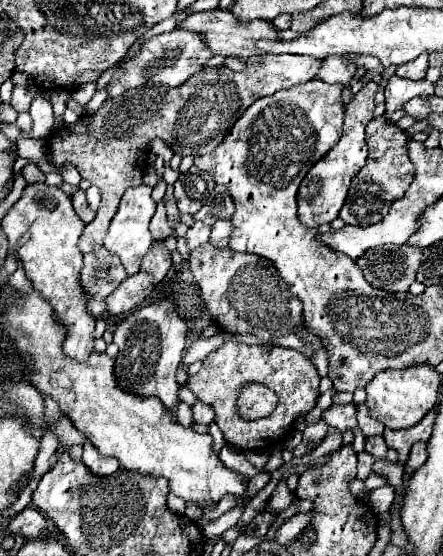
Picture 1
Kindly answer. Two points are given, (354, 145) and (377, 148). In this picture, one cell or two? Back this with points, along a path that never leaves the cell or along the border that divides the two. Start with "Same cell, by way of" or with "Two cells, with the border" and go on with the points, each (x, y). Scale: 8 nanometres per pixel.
Two cells, with the border (339, 217), (340, 210), (348, 197), (352, 178), (366, 165), (368, 157), (366, 126), (373, 119)

